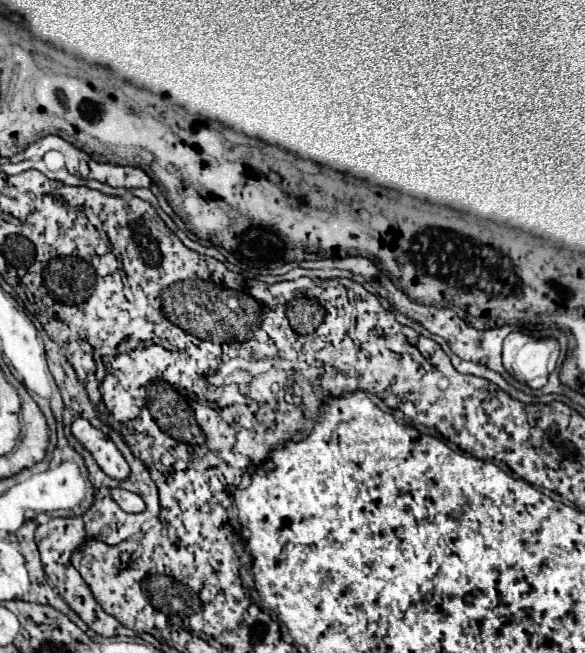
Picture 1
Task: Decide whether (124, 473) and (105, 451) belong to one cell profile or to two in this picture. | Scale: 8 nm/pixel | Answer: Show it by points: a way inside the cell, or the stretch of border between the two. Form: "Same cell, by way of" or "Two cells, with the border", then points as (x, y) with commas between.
Same cell, by way of (124, 468), (113, 454)

